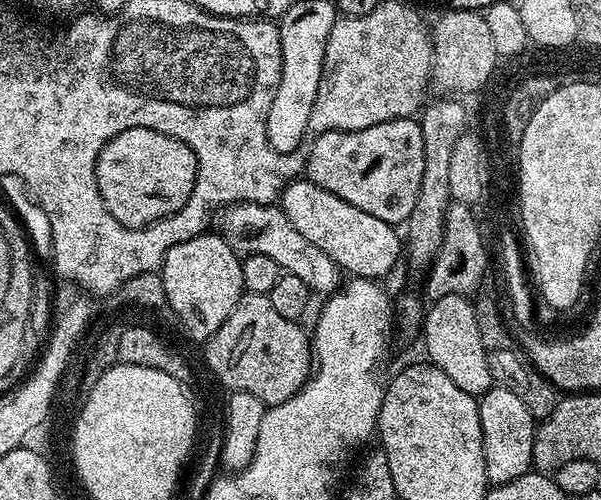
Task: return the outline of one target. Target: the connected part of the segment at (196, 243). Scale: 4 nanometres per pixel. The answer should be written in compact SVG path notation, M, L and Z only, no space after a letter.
M206 231L185 243L175 243L163 259L161 278L168 285L169 298L178 313L188 322L195 337L208 339L223 327L223 319L231 315L235 303L246 292L241 270L242 258L217 231Z

